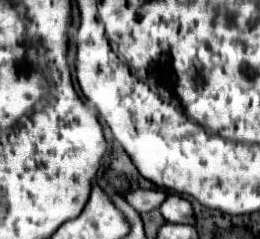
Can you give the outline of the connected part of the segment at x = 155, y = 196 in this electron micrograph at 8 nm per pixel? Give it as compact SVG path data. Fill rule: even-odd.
M137 188L137 190L129 190L125 194L125 200L139 212L151 212L155 208L161 206L161 202L165 202L169 194L165 190L143 190L143 188Z

